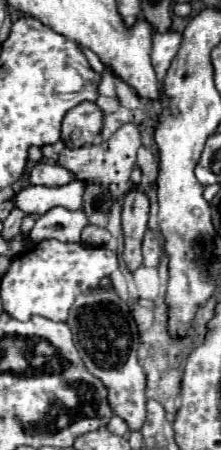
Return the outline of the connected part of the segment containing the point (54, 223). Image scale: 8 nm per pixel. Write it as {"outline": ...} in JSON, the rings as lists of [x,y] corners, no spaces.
{"outline":[[[53,207],[45,215],[37,217],[35,227],[31,231],[31,241],[41,243],[43,239],[57,239],[57,241],[81,241],[81,231],[89,225],[89,219],[83,209],[69,211],[65,207]]]}

